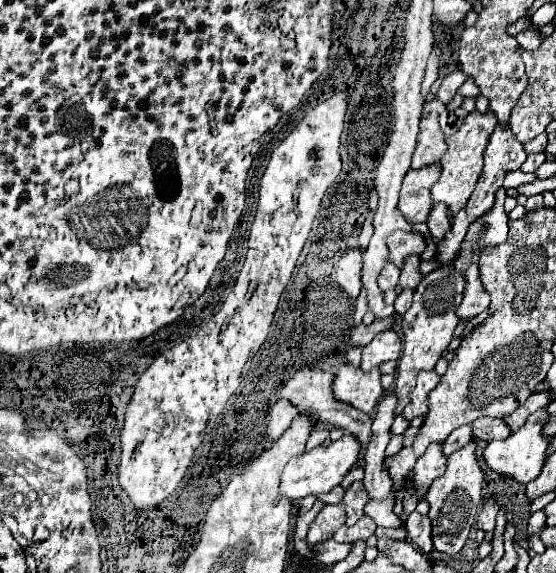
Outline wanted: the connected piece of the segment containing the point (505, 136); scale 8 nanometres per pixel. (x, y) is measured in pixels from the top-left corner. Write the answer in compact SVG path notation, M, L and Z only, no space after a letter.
M497 125L497 129L493 131L493 135L491 135L491 139L489 139L487 149L485 149L485 167L483 167L483 173L481 173L481 177L479 177L479 183L477 183L477 187L475 187L475 191L473 191L473 197L469 197L467 205L453 217L451 231L449 231L449 233L441 239L441 243L437 245L437 259L435 259L435 261L423 261L423 263L421 263L421 273L423 273L423 275L427 275L427 273L431 273L433 269L437 269L439 265L447 265L447 263L451 263L451 261L455 259L455 255L457 255L457 251L459 251L459 245L461 245L461 241L463 241L463 237L465 237L465 233L467 233L469 223L475 221L477 217L481 217L485 211L489 211L489 209L493 207L495 191L503 185L505 173L507 173L507 171L517 171L517 169L523 165L525 157L527 157L527 153L525 153L523 145L513 137L511 129Z

